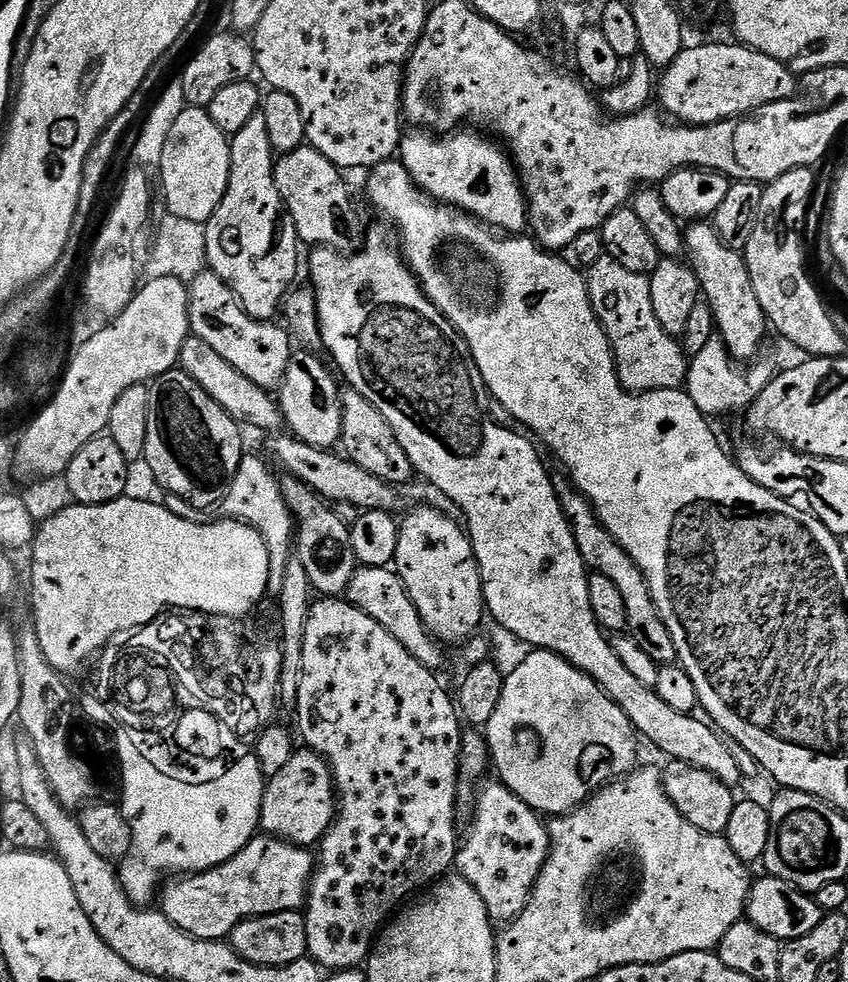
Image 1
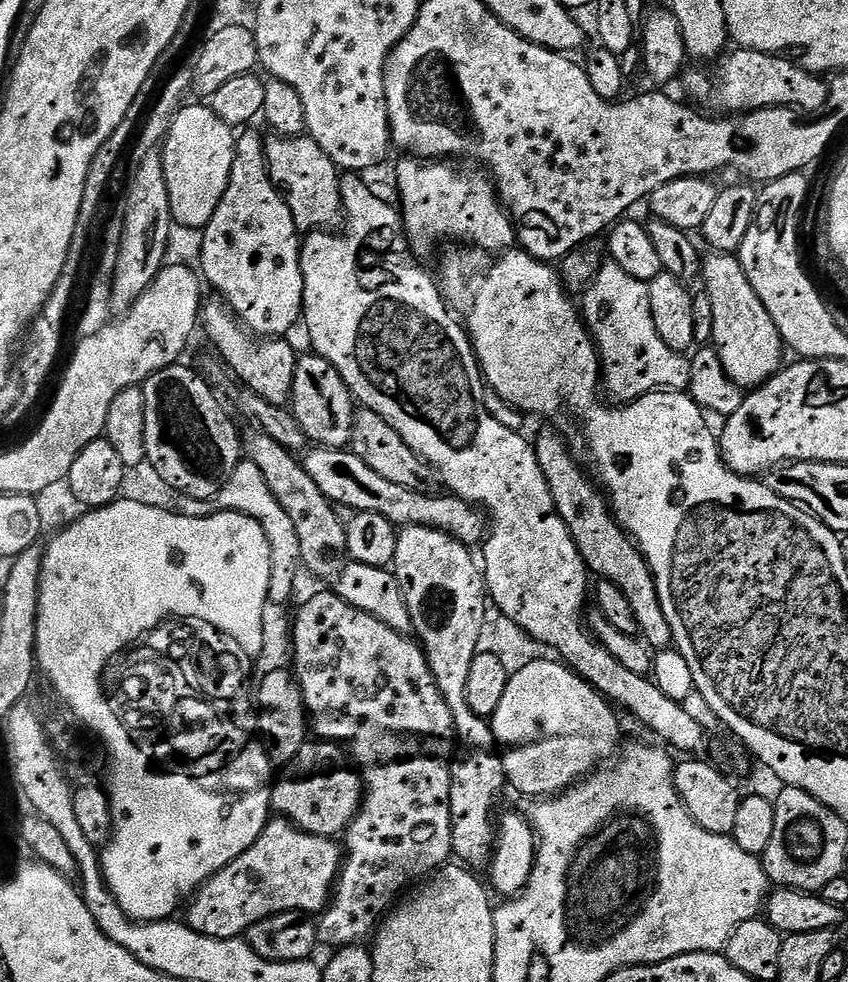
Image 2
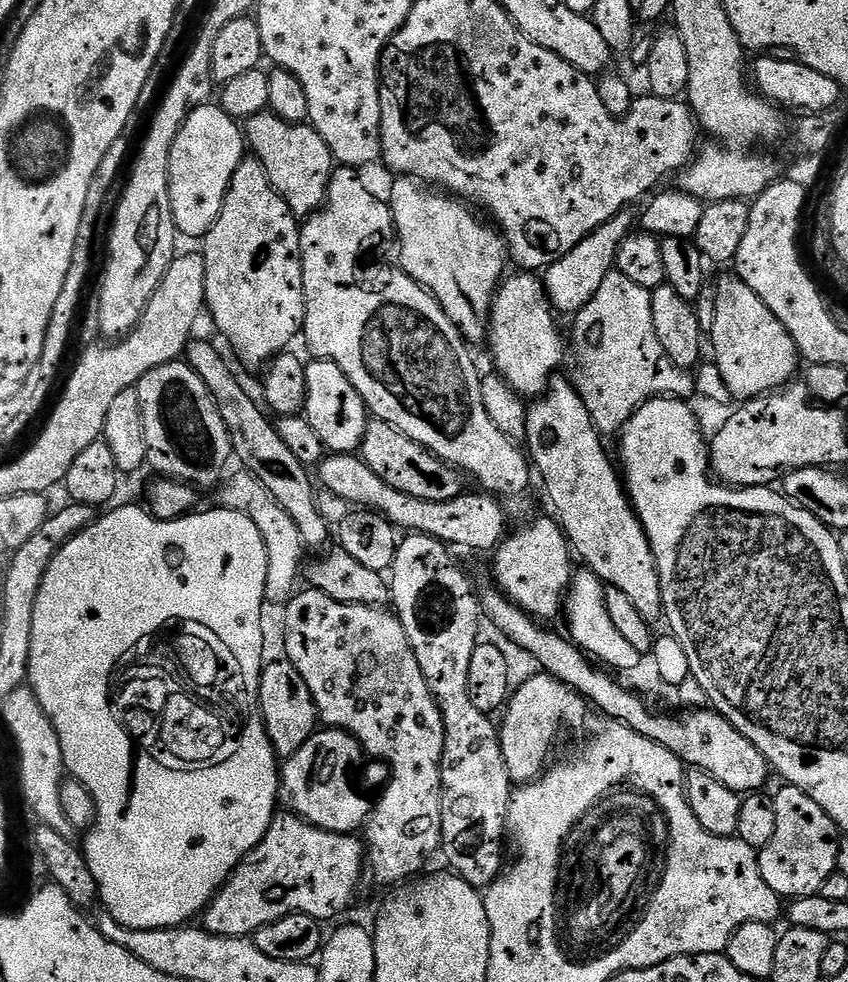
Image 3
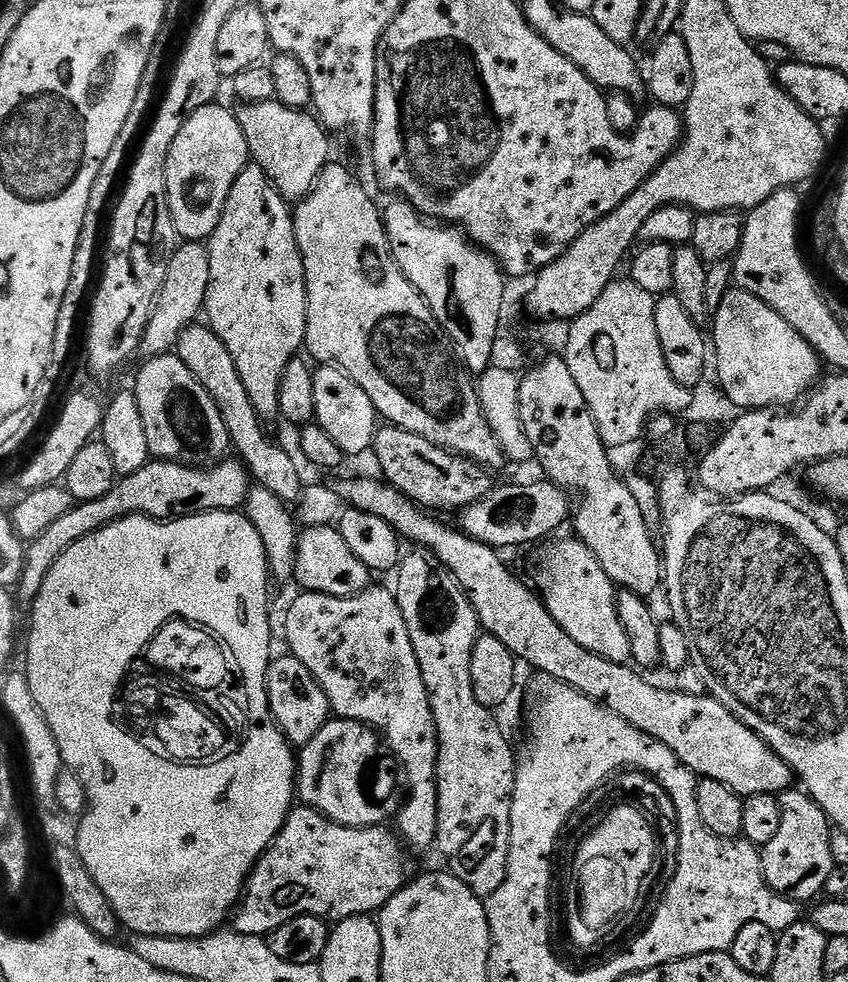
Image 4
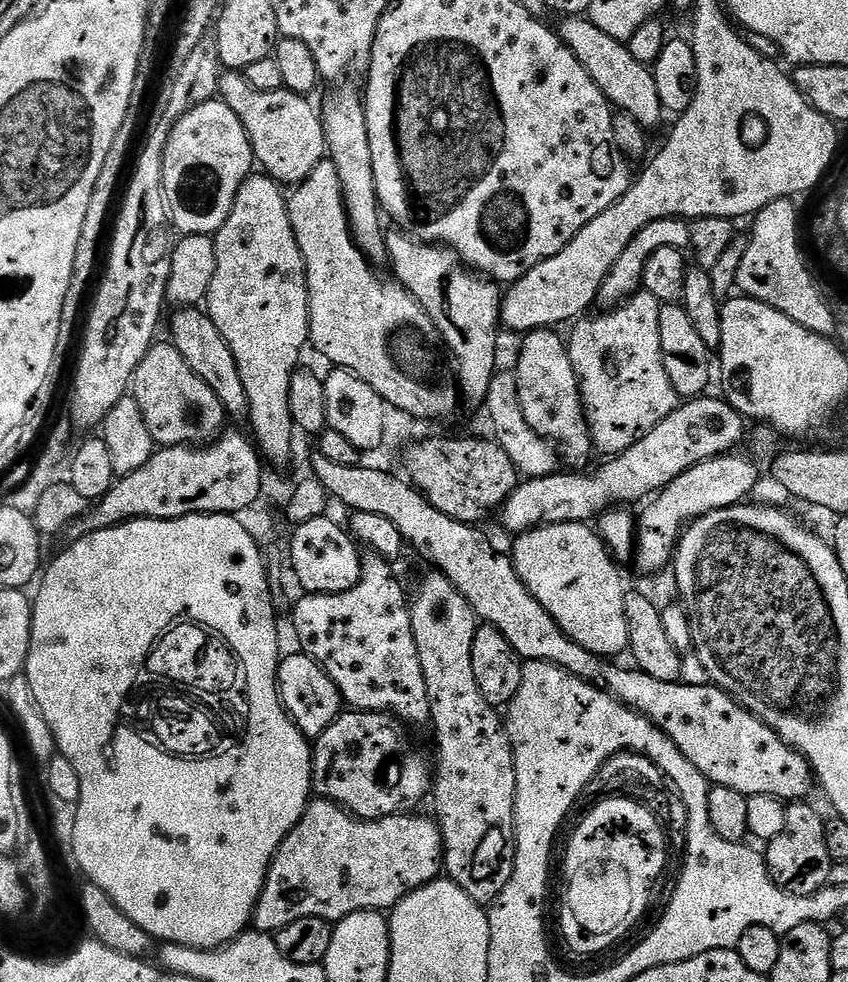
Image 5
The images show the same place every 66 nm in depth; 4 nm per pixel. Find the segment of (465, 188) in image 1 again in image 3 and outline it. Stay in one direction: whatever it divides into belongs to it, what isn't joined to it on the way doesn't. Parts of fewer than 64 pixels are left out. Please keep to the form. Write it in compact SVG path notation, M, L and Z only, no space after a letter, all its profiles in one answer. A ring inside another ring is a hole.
M396 178L393 181L390 207L396 223L400 267L410 278L427 288L429 294L442 306L446 318L454 322L469 345L477 346L483 340L485 343L490 336L492 303L496 300L498 285L505 275L504 267L509 267L510 264L508 244L501 236L500 229L487 219L479 220L475 216L477 213L465 201L451 194L433 190L411 178Z

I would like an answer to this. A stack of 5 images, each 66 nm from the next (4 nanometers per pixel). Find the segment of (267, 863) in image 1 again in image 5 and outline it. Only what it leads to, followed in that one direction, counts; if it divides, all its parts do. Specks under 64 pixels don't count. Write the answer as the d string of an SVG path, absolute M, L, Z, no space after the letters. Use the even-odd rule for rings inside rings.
M313 799L302 814L298 826L294 826L294 830L290 830L290 834L286 834L282 846L274 854L272 865L268 867L268 877L262 886L262 894L258 898L256 909L252 915L252 924L254 925L255 931L275 934L286 926L290 926L290 922L298 922L298 918L322 918L329 922L335 922L355 912L391 910L395 908L399 900L406 898L414 890L426 886L431 880L437 879L442 872L444 834L440 831L439 823L435 819L429 818L427 820L424 816L416 815L420 814L401 814L399 816L378 818L377 820L362 820L360 817L352 815L341 804L335 804L333 800Z

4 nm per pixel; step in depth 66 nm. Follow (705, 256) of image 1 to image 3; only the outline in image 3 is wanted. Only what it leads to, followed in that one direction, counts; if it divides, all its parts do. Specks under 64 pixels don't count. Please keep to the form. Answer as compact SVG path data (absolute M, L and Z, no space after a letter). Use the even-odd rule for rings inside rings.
M724 276L715 281L714 287L717 313L710 337L717 352L714 363L721 371L730 396L743 402L783 388L797 375L802 364L794 338L790 338L786 326L774 318L766 302L762 302L762 298L758 298L758 294L754 294L739 276Z

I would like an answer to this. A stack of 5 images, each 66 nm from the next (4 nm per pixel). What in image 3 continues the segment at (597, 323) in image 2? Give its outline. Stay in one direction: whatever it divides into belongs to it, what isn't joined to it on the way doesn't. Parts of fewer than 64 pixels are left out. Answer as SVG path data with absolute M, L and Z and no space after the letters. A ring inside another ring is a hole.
M613 270L606 274L602 286L598 286L598 294L586 302L581 312L575 313L576 325L572 328L570 344L576 347L576 360L580 363L580 380L578 387L590 410L590 418L601 434L619 433L628 420L648 400L657 398L675 398L685 402L691 401L696 395L704 396L717 402L729 403L729 388L722 381L721 371L714 362L701 363L697 370L696 384L692 381L691 371L674 366L662 350L662 342L658 342L658 334L654 330L654 310L652 309L652 293L647 288L630 282L626 274Z

